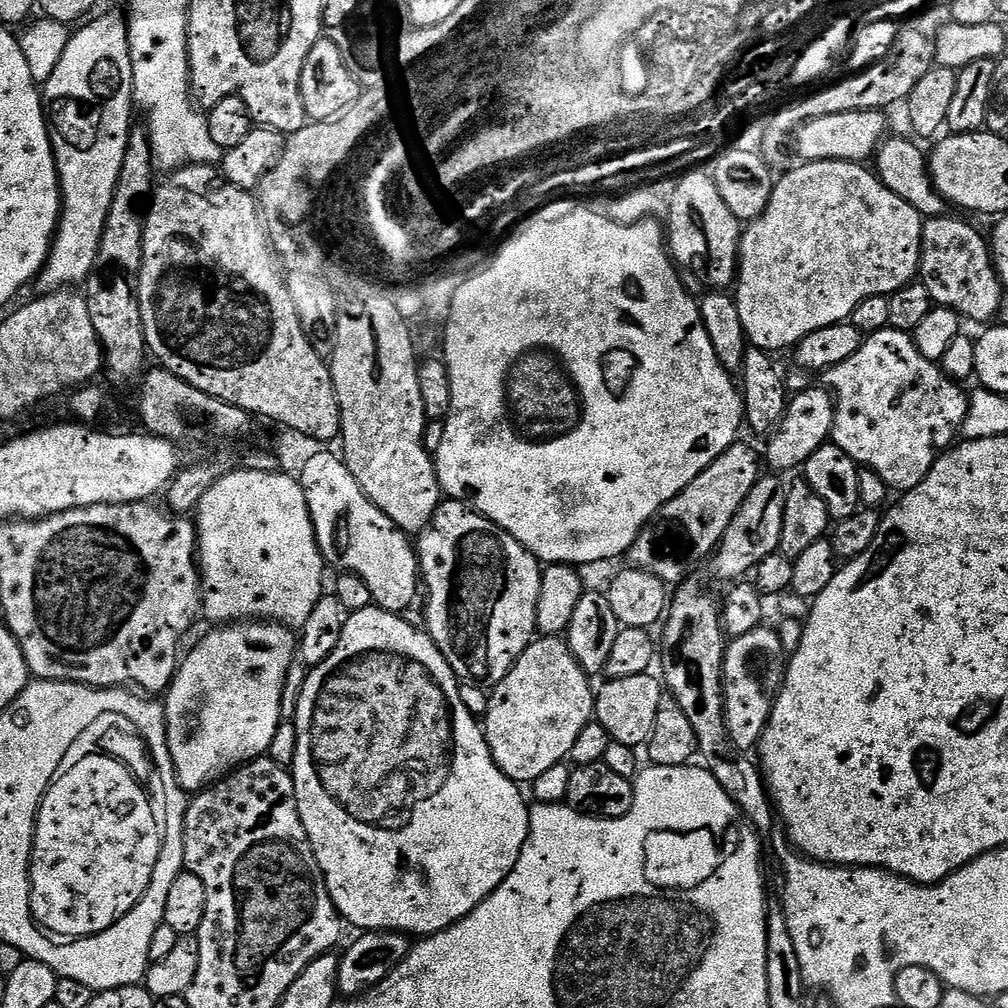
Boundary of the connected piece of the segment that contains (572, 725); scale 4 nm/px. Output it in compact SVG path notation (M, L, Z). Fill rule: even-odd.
M556 638L536 639L540 640L525 643L519 649L520 657L497 682L482 723L488 755L513 782L531 782L542 773L553 771L586 720L581 665Z

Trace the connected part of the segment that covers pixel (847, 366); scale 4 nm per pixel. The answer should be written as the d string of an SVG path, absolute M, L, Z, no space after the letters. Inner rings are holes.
M883 327L871 334L865 335L860 341L860 349L854 354L850 354L850 358L846 358L841 364L836 364L830 369L827 369L826 377L828 376L828 384L832 387L831 395L834 397L834 411L831 413L832 427L830 429L830 440L841 453L853 465L859 466L861 469L867 470L880 480L880 483L887 486L889 489L900 488L899 490L907 490L917 483L923 477L924 473L932 467L934 459L934 451L932 447L936 444L936 439L947 430L948 427L955 425L962 416L962 392L960 396L960 388L955 384L953 377L948 375L943 369L937 367L933 361L927 360L922 353L917 351L914 341L907 331Z

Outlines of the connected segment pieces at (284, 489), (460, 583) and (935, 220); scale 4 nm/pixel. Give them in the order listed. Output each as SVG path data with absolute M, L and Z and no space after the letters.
M237 470L218 477L199 493L194 508L194 528L198 533L198 568L202 573L202 588L204 584L205 590L209 592L204 600L204 608L209 618L216 620L212 622L228 622L233 618L300 622L311 612L318 599L318 571L311 564L314 544L306 531L306 512L302 507L300 489L291 475L280 475L279 471Z
M445 499L437 504L418 539L416 556L420 559L420 572L428 583L423 624L426 635L439 652L441 661L461 681L480 680L495 660L502 659L512 647L515 649L521 643L520 631L524 628L524 571L534 564L533 557L515 538L502 535L500 529L485 516L472 511L459 500Z
M951 214L929 216L923 221L914 240L914 272L917 272L920 287L926 290L929 301L941 308L950 308L961 317L984 320L1000 304L1002 285L992 270L990 250L979 234L964 220L955 220Z

